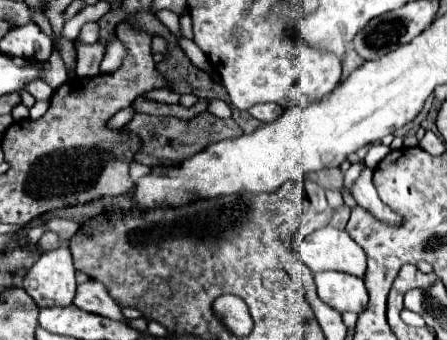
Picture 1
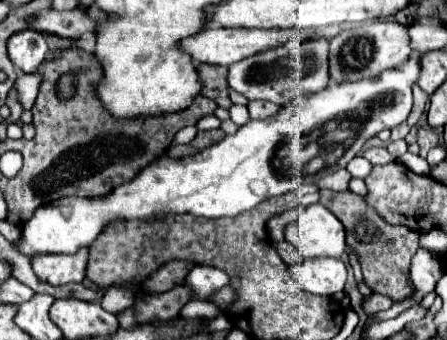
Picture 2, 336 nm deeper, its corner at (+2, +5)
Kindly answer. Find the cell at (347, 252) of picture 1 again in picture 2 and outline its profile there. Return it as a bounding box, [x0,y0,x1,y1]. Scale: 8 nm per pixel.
[285,204,347,258]

